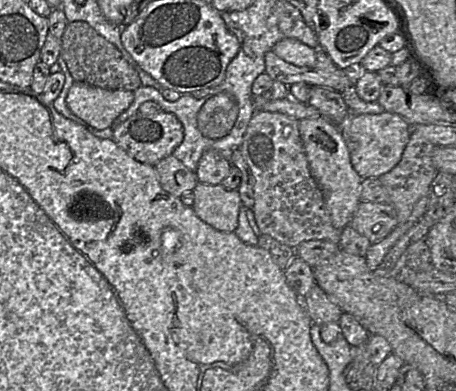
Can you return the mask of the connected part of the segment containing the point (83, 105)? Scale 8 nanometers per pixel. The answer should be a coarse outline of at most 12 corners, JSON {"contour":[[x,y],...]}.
{"contour":[[75,82],[66,104],[104,130],[131,105],[131,91]]}

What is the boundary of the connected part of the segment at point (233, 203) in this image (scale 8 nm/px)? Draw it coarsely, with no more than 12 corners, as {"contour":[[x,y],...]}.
{"contour":[[198,183],[192,209],[221,232],[236,230],[237,190]]}

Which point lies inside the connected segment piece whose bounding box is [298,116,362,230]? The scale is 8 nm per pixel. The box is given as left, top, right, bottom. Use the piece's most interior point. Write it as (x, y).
(327, 154)

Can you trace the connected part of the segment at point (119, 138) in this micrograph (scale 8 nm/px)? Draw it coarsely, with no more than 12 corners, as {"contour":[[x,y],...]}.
{"contour":[[136,112],[112,134],[134,160],[155,166],[184,137],[175,115]]}

